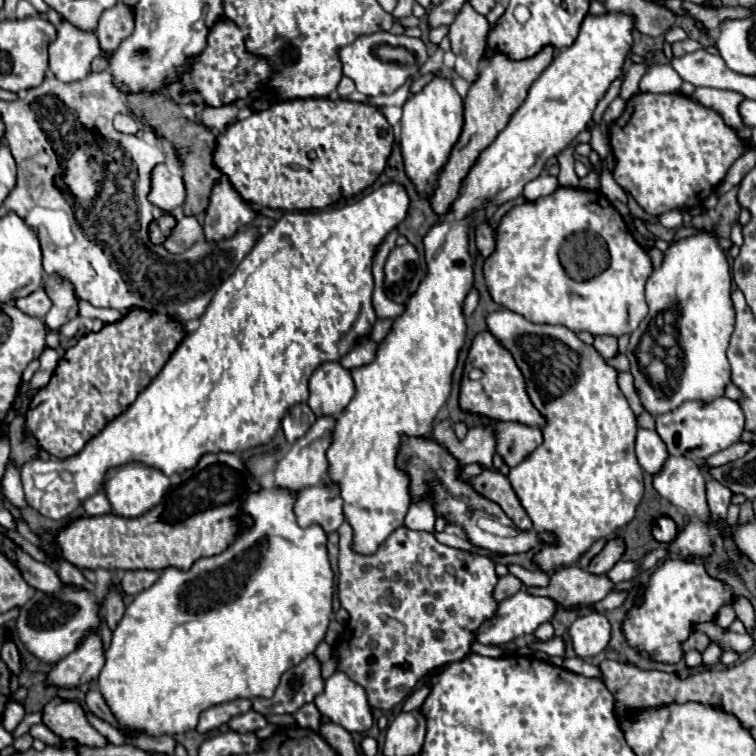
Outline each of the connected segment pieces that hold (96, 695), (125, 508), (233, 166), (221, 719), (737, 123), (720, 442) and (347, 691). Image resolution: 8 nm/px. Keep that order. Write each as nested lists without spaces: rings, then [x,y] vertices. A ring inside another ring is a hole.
[[[88,690],[84,702],[86,702],[86,706],[88,706],[88,710],[92,714],[96,714],[98,718],[102,718],[102,720],[106,720],[106,722],[110,722],[110,724],[114,724],[118,728],[114,716],[110,714],[110,710],[108,710],[108,706],[106,706],[106,702],[104,702],[104,698],[102,698],[102,694],[98,690]]]
[[[138,462],[108,470],[106,482],[104,482],[104,490],[112,504],[112,512],[118,516],[124,516],[124,518],[134,518],[134,516],[148,512],[152,506],[156,506],[156,502],[160,502],[160,498],[166,494],[168,486],[170,486],[170,478],[166,474],[162,474],[156,468],[138,464]]]
[[[296,98],[274,102],[268,110],[228,126],[218,136],[214,164],[256,210],[262,206],[320,210],[372,186],[384,172],[392,144],[392,126],[372,104],[344,98]]]
[[[240,700],[212,706],[212,708],[208,708],[208,710],[204,710],[204,712],[200,714],[200,722],[198,722],[196,730],[198,730],[200,734],[212,732],[212,730],[220,728],[222,724],[228,724],[236,714],[242,714],[242,712],[244,712],[244,710],[240,708]]]
[[[696,88],[692,98],[700,104],[704,104],[706,108],[712,108],[716,110],[724,122],[728,126],[732,126],[746,142],[750,142],[750,128],[746,128],[742,124],[742,118],[738,114],[738,106],[742,102],[744,96],[740,94],[734,94],[730,90],[716,90],[716,88]]]
[[[726,396],[716,398],[706,406],[700,402],[684,402],[680,408],[656,418],[656,432],[668,446],[670,456],[686,456],[700,462],[740,440],[744,432],[744,412],[740,410],[738,400]]]
[[[334,672],[324,682],[324,692],[314,698],[314,704],[322,716],[348,732],[364,734],[372,726],[372,712],[364,688],[352,682],[344,672]]]

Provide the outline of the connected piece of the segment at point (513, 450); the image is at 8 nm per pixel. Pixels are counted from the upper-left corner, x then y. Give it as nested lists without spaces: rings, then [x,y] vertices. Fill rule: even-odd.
[[[496,422],[496,452],[512,468],[518,466],[542,442],[542,430],[518,422]]]

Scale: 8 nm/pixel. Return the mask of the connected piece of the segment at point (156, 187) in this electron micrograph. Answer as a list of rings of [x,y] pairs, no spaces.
[[[166,162],[160,166],[154,166],[152,170],[152,190],[148,194],[148,200],[154,206],[160,206],[162,210],[172,210],[176,206],[182,206],[186,198],[182,174],[172,170]]]

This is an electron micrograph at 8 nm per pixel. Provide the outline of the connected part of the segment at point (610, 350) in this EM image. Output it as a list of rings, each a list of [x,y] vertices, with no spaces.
[[[594,336],[592,346],[598,350],[598,354],[602,358],[614,358],[616,350],[618,350],[618,344],[616,344],[614,336]]]

